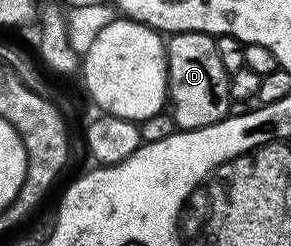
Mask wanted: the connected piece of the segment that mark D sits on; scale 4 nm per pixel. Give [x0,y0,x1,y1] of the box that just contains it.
[166,32,230,131]

